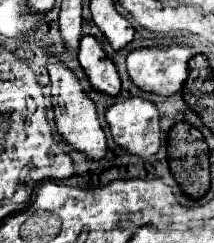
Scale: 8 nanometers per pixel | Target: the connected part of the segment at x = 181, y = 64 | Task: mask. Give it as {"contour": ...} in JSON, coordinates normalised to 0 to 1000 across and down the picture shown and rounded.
{"contour":[[[883,189],[650,198],[593,230],[593,305],[650,370],[799,395],[846,379],[883,313],[874,255],[902,230]]]}

